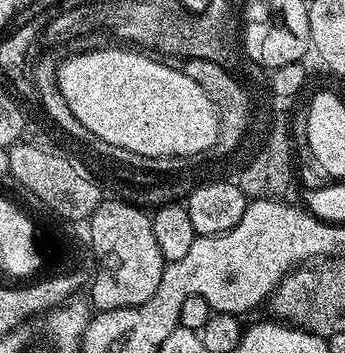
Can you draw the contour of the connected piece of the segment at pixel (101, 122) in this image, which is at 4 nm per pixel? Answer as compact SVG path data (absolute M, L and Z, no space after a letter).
M96 46L89 52L77 51L69 60L61 59L56 84L74 118L85 124L86 130L98 134L102 142L110 142L110 146L122 146L122 150L180 152L208 148L208 144L212 144L212 136L216 136L216 116L212 116L215 107L209 99L205 99L202 86L198 86L194 78L186 78L184 71L171 63L161 62L128 46L116 47L120 48Z

